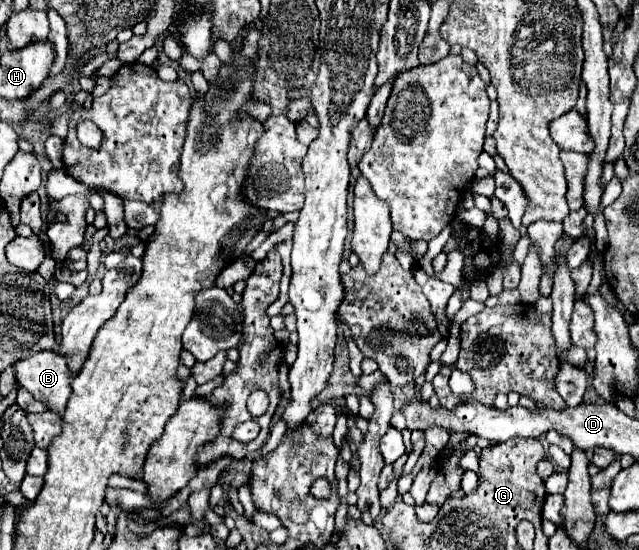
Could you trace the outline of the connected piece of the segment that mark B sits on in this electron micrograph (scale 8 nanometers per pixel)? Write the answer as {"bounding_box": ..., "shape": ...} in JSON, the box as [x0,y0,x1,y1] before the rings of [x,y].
{"bounding_box":[16,350,74,414],"shape":[[[46,350],[42,354],[34,354],[30,358],[24,358],[16,364],[16,374],[18,374],[18,384],[24,386],[26,390],[32,392],[32,396],[40,402],[44,402],[48,406],[48,410],[52,412],[58,412],[62,414],[66,410],[66,404],[68,404],[68,398],[72,394],[72,380],[74,380],[74,372],[70,372],[68,368],[68,362],[62,354],[58,352],[52,352],[52,350]]]}

